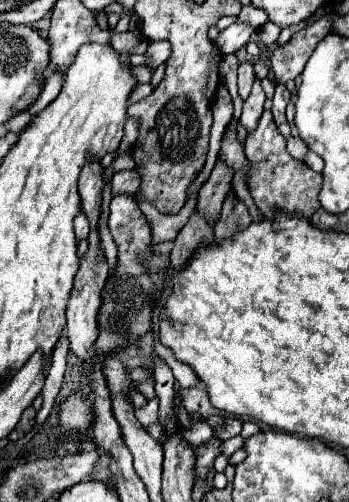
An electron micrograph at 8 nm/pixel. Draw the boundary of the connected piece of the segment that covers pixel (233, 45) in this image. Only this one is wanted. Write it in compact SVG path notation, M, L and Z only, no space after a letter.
M235 22L227 30L221 30L219 32L215 44L217 44L217 48L223 54L231 54L231 52L237 52L239 48L247 46L247 42L249 42L249 38L251 38L253 32L255 30L247 22L243 22L243 24L241 22Z

